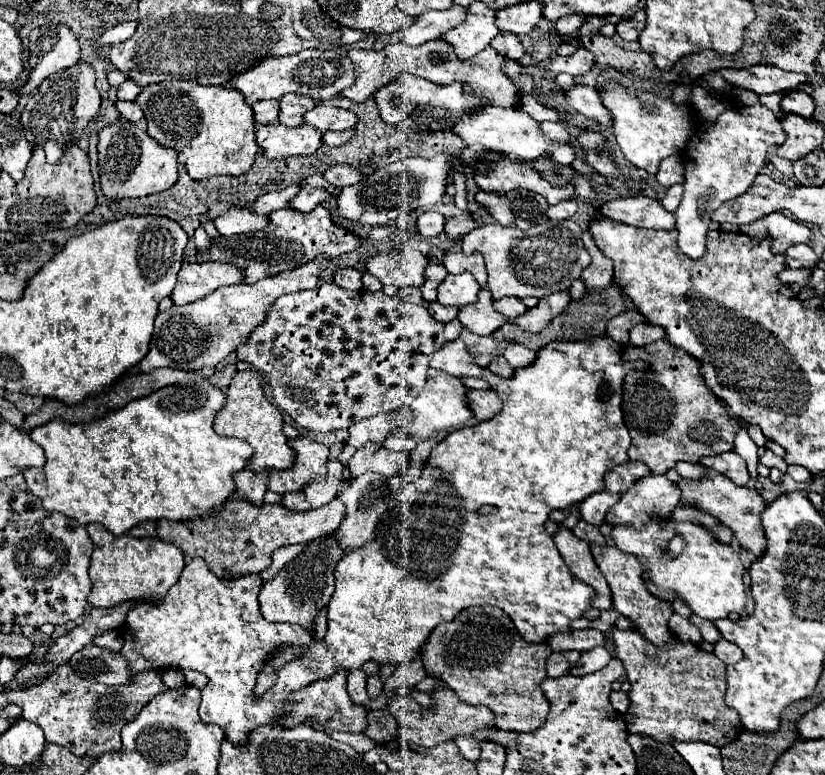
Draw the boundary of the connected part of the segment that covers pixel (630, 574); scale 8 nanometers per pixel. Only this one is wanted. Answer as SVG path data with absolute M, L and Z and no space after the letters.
M590 545L594 561L598 565L598 569L602 571L602 575L606 577L610 591L612 591L612 603L614 607L626 615L636 629L640 629L640 633L654 645L664 645L672 635L668 629L668 619L674 613L672 605L668 601L662 601L658 597L654 597L648 587L646 587L646 579L644 579L644 567L642 561L632 555L632 553L622 553L620 549L616 549L616 545Z

